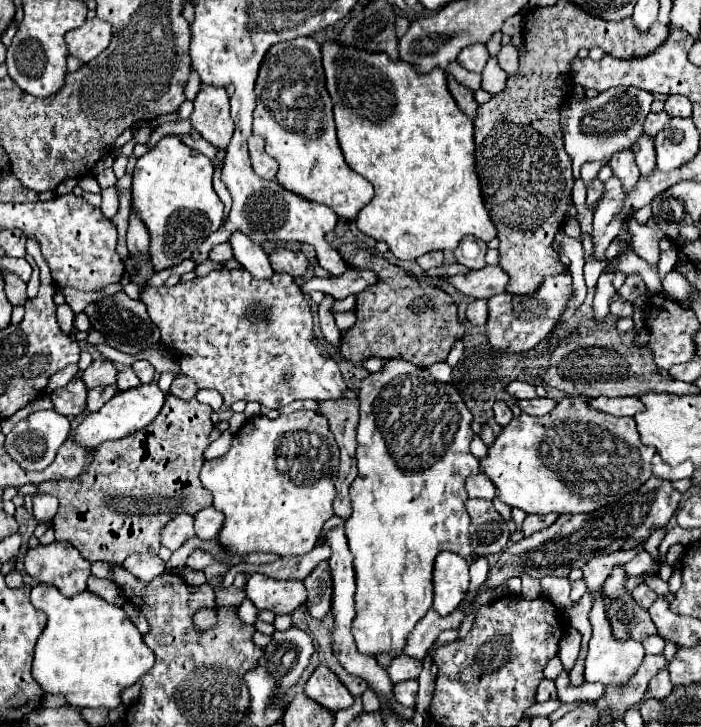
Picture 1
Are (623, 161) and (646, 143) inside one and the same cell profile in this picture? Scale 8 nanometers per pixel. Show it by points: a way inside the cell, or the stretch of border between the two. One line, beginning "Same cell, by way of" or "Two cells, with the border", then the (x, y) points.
Two cells, with the border (632, 149), (633, 155), (635, 156), (637, 167), (640, 169), (641, 175)

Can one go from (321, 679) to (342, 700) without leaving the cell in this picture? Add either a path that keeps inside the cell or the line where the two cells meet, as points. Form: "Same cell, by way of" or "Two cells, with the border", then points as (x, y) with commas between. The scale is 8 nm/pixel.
Same cell, by way of (330, 691)

